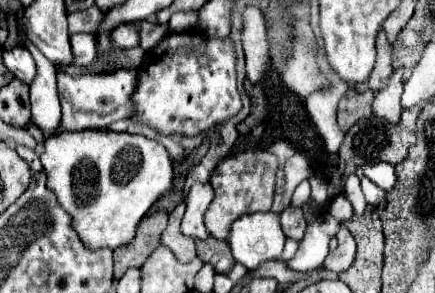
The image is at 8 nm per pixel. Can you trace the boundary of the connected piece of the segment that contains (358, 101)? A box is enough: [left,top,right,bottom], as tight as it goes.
[338,88,374,132]

